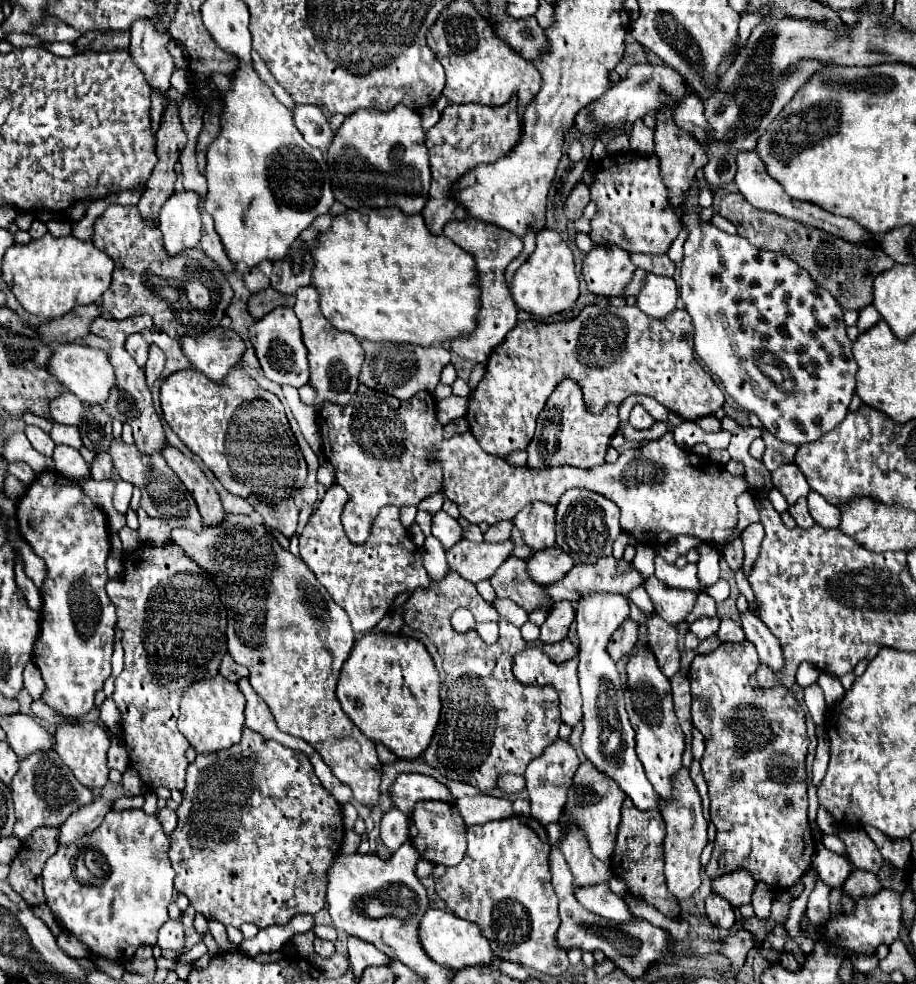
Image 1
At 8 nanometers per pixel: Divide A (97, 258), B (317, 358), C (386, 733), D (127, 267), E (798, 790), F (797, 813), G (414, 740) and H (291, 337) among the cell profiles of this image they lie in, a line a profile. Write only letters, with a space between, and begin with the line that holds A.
A
B
C G
D
E F
H

